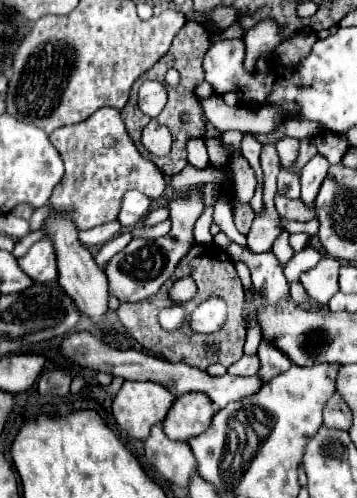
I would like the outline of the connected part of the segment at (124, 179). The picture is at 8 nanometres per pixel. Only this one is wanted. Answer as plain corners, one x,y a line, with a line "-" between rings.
100,108
80,124
54,130
50,142
60,152
66,172
64,180
56,184
48,204
54,208
76,208
74,220
80,230
116,220
120,198
128,190
140,190
150,198
158,198
166,188
164,174
140,156
124,128
120,112
114,108

